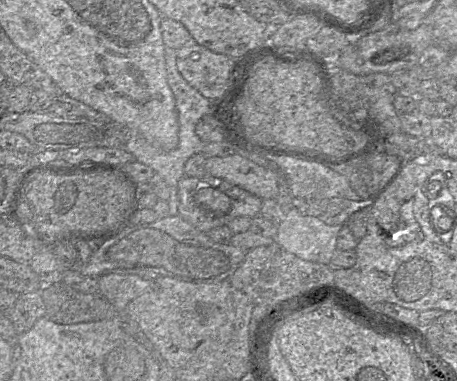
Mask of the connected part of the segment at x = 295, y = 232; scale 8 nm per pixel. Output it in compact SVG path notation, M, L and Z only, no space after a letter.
M292 207L278 224L274 242L285 251L311 262L330 265L343 225L328 225Z

